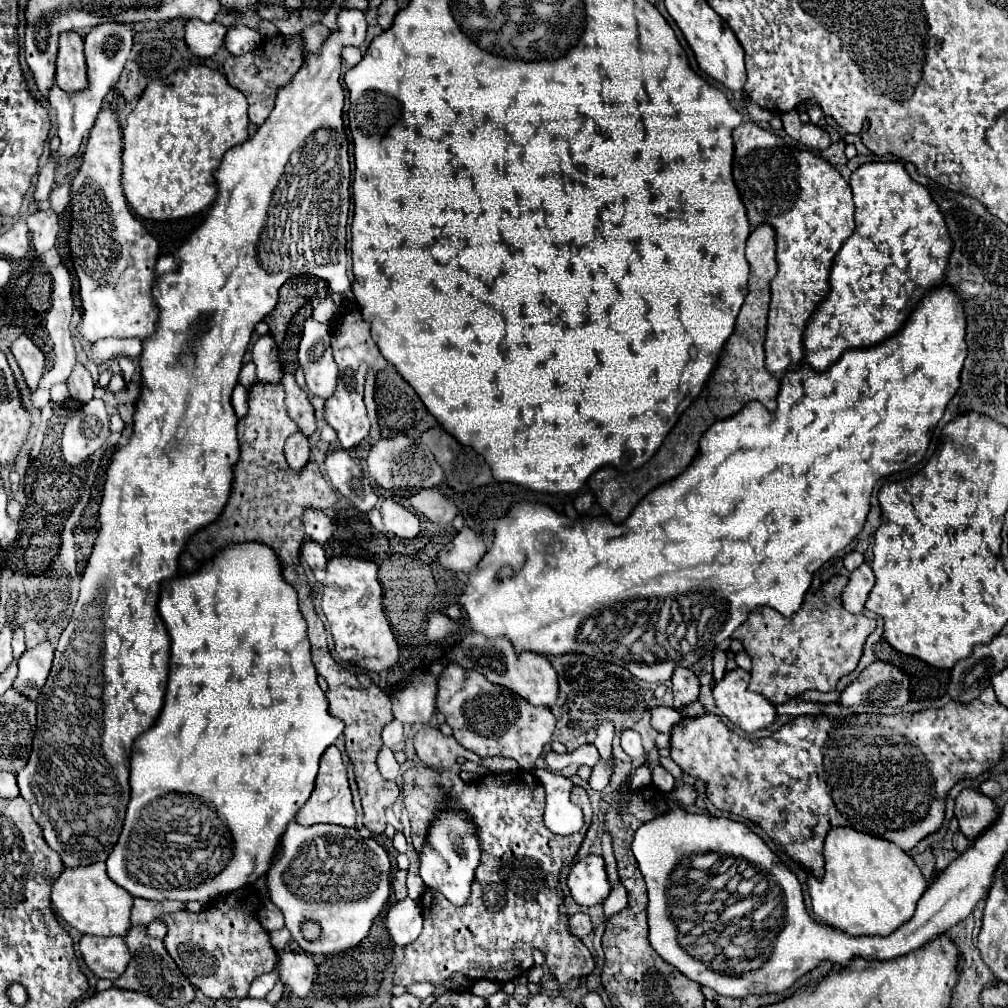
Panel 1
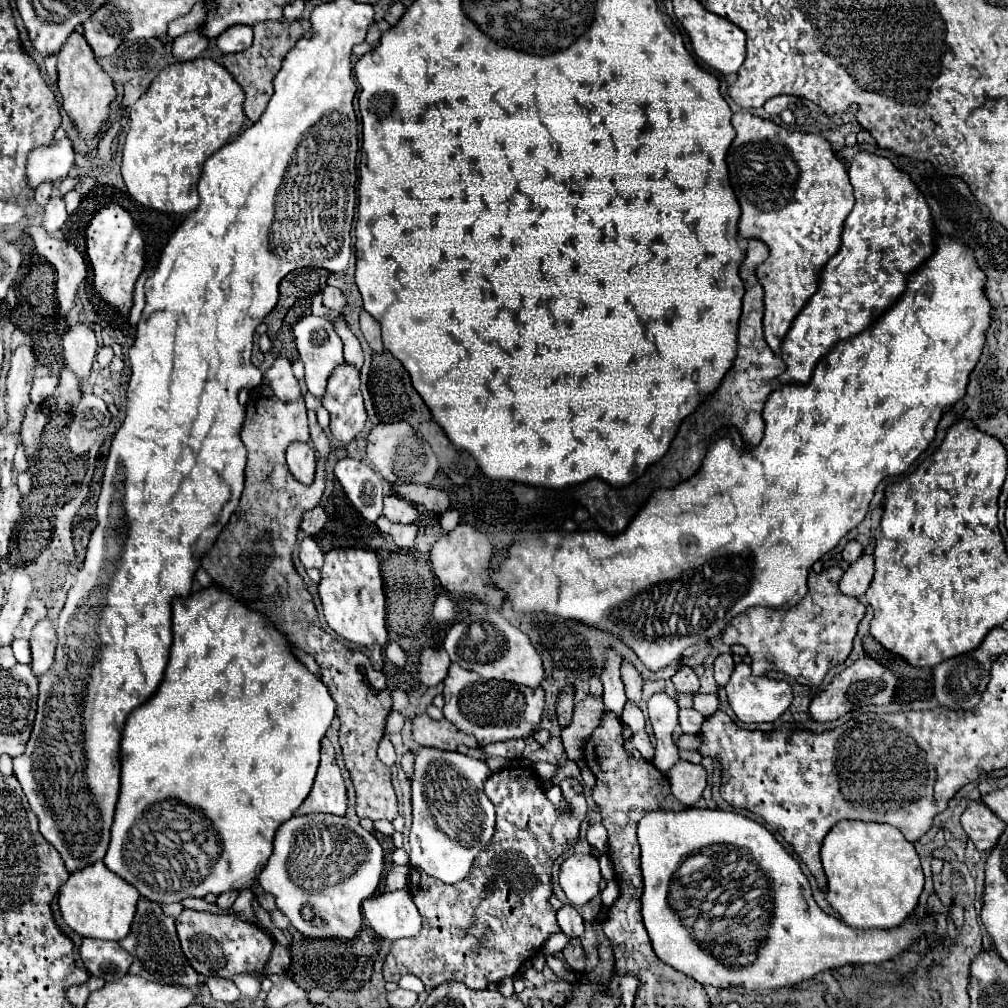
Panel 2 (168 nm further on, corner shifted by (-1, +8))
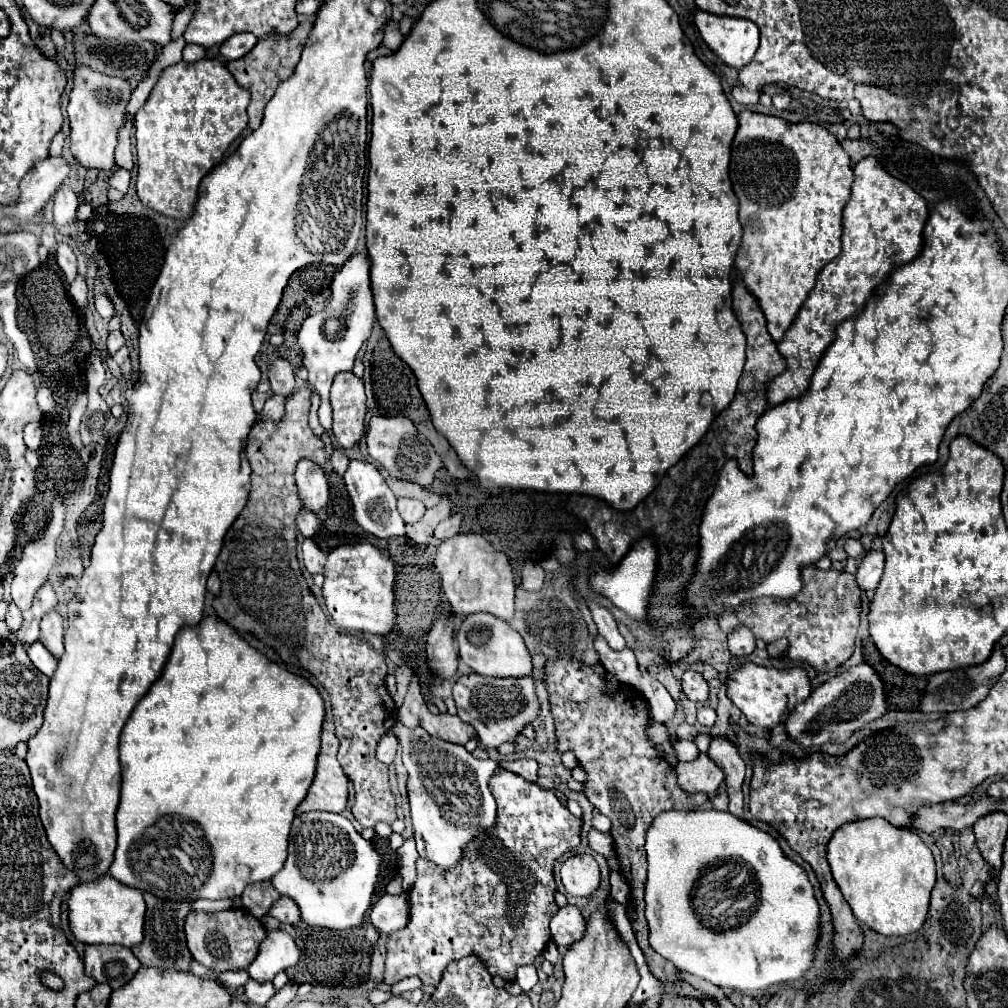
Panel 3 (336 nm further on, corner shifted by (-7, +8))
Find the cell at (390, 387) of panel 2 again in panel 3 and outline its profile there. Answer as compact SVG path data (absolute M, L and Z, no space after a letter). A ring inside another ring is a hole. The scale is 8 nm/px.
M381 339L373 351L371 357L371 377L373 377L373 395L375 395L375 403L381 415L387 417L395 417L395 415L403 415L409 417L415 425L419 425L421 421L429 419L429 411L425 407L425 401L417 389L417 379L413 375L413 371L409 369L407 363L403 363L391 349L387 339Z

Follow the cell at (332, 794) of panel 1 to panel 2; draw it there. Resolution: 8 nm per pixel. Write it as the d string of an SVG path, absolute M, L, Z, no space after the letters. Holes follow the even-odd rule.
M329 739L321 741L321 763L317 769L317 777L311 793L303 801L303 805L295 811L295 815L307 813L331 813L345 815L347 811L347 789L341 777L341 771L335 763L333 745Z

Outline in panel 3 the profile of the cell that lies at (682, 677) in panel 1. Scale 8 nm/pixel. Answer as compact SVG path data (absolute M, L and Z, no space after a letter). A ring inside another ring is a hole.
M685 671L685 673L683 673L681 687L683 687L683 693L685 693L691 701L705 701L707 695L709 695L707 681L703 679L701 673L695 673L695 671Z

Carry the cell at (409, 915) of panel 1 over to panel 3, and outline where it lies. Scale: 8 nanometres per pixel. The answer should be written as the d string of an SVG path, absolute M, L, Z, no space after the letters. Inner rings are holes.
M407 893L381 895L371 909L371 923L379 929L379 933L385 933L385 935L403 929L409 923Z

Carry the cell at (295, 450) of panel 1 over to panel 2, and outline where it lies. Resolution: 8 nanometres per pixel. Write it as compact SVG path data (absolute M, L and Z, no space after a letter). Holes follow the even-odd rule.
M291 443L287 449L287 467L299 483L311 485L315 479L315 451L313 451L313 447L309 443Z

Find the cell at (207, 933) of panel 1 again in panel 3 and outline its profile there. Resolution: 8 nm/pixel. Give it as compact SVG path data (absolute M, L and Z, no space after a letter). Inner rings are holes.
M227 909L219 913L195 913L191 911L185 919L187 947L195 961L213 971L237 971L247 969L257 951L259 943L267 937L263 923L245 909Z

